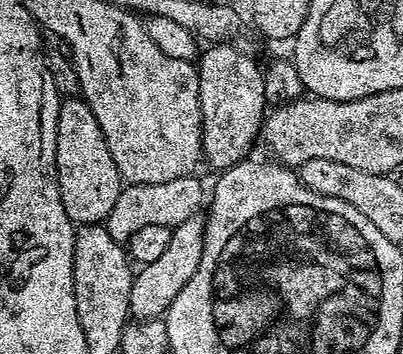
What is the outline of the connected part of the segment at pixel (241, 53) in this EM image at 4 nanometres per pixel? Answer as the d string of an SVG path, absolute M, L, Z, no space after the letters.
M231 41L218 42L207 47L208 51L198 58L198 96L200 97L200 128L198 137L203 161L215 172L229 170L245 161L252 150L252 145L258 142L266 117L266 87L264 71L244 50L239 50Z

